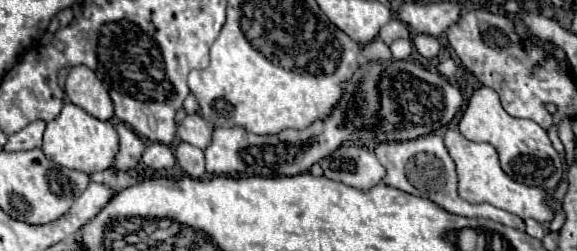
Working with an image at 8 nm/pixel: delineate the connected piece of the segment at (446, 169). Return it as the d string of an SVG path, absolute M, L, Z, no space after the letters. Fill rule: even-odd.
M428 134L416 140L406 140L406 142L384 142L376 146L376 156L382 162L382 166L386 168L386 176L384 176L384 184L394 186L402 192L420 196L420 198L428 198L432 200L436 206L440 206L442 210L450 212L450 214L458 214L458 216L466 216L466 218L490 218L494 222L500 222L504 226L516 228L524 232L524 220L518 218L516 214L510 214L506 210L500 210L492 204L470 204L466 200L462 200L456 192L456 170L454 170L454 162L448 156L448 150L442 142L440 136L436 134Z

